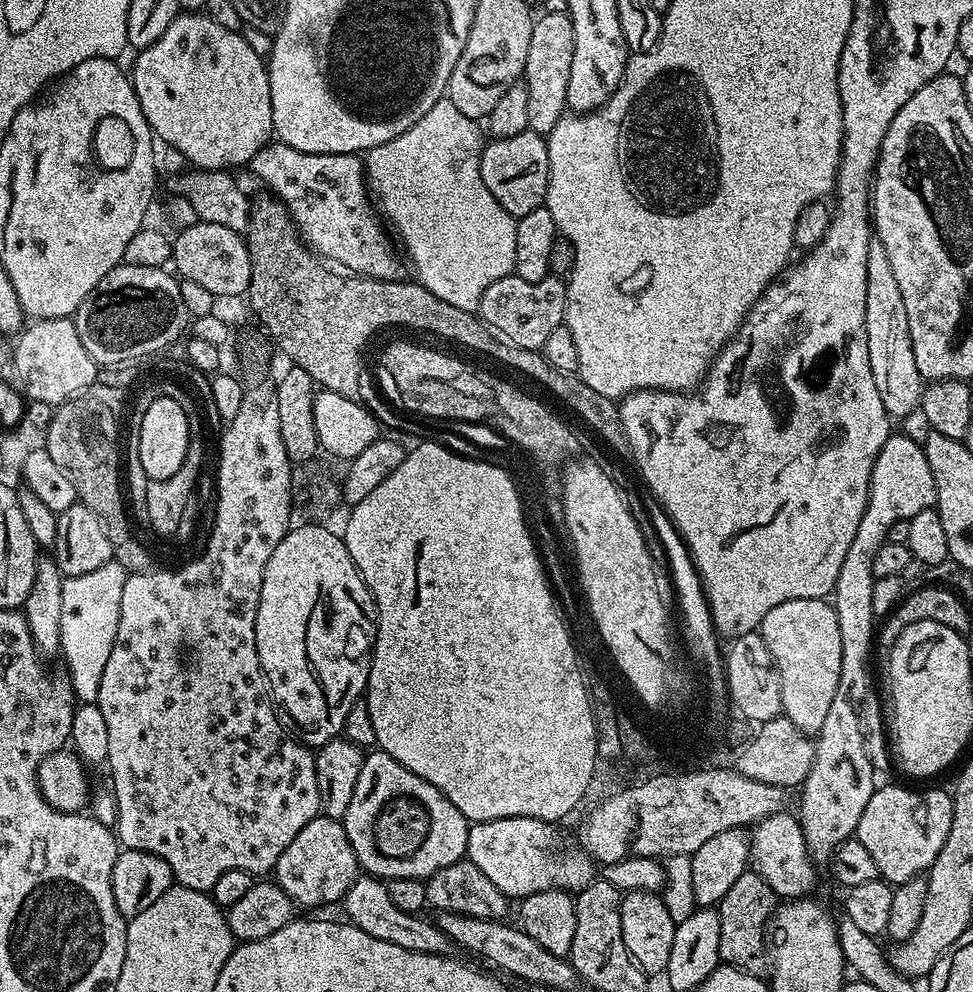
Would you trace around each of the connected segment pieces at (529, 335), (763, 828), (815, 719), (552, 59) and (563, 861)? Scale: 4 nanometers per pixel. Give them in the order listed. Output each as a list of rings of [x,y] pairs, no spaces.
[[[515,274],[498,278],[498,282],[490,282],[480,299],[478,315],[485,326],[501,341],[513,344],[515,348],[526,350],[543,349],[546,337],[564,323],[564,311],[568,305],[568,286],[559,276],[549,275],[542,282],[526,282],[526,278]]]
[[[785,810],[766,817],[754,824],[750,832],[748,855],[751,871],[763,878],[777,897],[799,899],[809,895],[816,884],[816,868],[808,843],[804,838],[804,827],[799,819]]]
[[[798,598],[782,602],[782,606],[774,606],[774,610],[770,610],[766,618],[762,618],[758,631],[766,642],[766,650],[770,650],[780,675],[781,713],[804,732],[819,733],[822,722],[826,722],[826,714],[830,711],[830,702],[834,702],[834,690],[838,690],[838,678],[842,670],[842,634],[838,630],[835,607],[827,599]]]
[[[544,12],[537,15],[530,34],[530,51],[526,53],[526,66],[522,77],[522,83],[528,91],[528,126],[531,131],[541,134],[552,132],[561,116],[565,115],[570,62],[574,62],[574,26],[568,13]]]
[[[525,816],[482,820],[473,823],[468,829],[466,856],[474,862],[474,866],[478,866],[478,870],[482,870],[482,874],[486,874],[486,878],[490,878],[490,882],[494,882],[494,886],[498,886],[498,890],[502,890],[502,894],[506,897],[523,898],[551,888],[563,888],[565,892],[575,894],[594,879],[594,872],[592,872],[594,861],[584,852],[579,843],[571,840],[571,844],[556,828],[559,827],[551,820]]]

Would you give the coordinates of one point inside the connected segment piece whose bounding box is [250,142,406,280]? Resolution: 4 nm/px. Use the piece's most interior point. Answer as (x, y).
(327, 194)

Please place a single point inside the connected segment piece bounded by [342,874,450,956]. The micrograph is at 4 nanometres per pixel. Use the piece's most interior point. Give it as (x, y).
(368, 905)

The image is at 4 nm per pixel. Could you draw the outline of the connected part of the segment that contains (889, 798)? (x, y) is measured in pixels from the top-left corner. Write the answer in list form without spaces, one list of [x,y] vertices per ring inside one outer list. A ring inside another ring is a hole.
[[[896,784],[877,787],[875,794],[866,802],[862,818],[856,827],[855,839],[866,846],[880,876],[895,886],[910,878],[927,873],[946,834],[950,834],[952,821],[952,797],[940,788],[928,788],[919,792],[916,788],[899,788]]]

